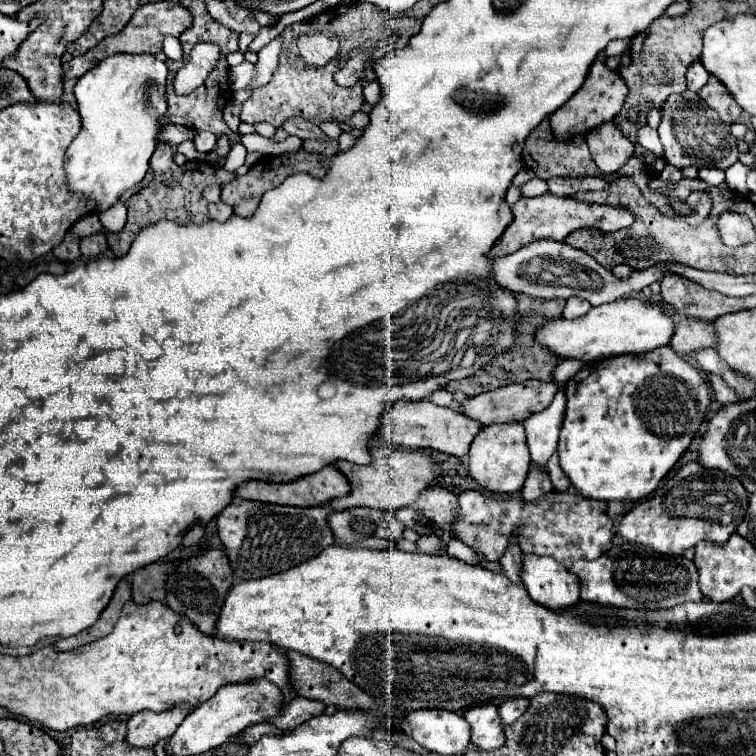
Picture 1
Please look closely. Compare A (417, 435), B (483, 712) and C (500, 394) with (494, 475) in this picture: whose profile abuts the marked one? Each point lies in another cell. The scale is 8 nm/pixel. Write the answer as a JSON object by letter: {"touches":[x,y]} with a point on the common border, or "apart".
{"A":{"touches":[474,438]},"B":"apart","C":{"touches":[503,422]}}

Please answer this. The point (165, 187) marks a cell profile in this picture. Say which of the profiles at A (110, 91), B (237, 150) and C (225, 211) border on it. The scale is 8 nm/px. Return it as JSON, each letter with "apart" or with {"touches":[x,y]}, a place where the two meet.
{"A":{"touches":[152,154]},"B":{"touches":[228,170]},"C":{"touches":[208,212]}}

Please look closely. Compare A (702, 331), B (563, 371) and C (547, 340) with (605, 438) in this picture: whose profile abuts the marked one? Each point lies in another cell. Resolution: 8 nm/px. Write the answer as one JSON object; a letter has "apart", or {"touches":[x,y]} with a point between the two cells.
{"A":{"touches":[678,353]},"B":{"touches":[574,375]},"C":{"touches":[625,354]}}

